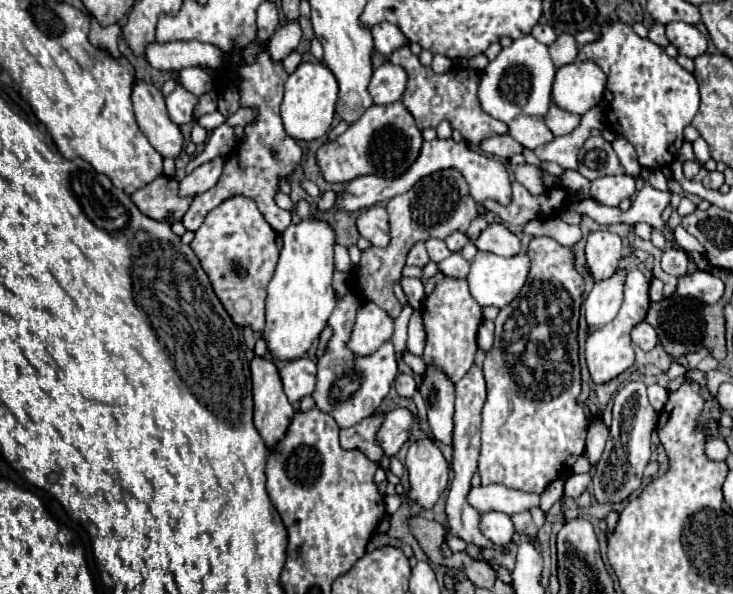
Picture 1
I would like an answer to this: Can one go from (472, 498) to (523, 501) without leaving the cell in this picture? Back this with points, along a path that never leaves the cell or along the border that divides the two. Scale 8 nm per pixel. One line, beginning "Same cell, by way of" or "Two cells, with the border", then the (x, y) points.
Same cell, by way of (497, 498)

